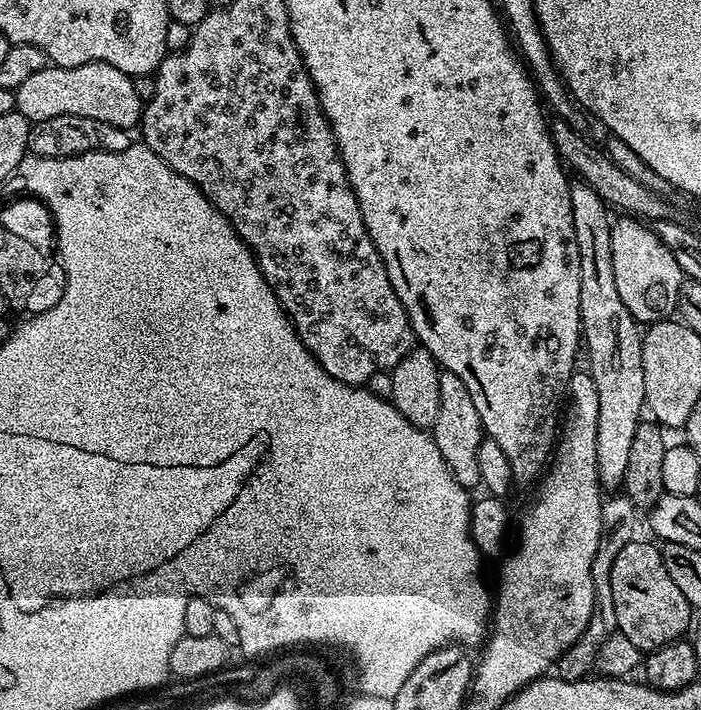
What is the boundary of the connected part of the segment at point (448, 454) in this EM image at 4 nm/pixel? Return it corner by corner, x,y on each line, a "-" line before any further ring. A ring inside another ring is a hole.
446,371
440,373
438,418
430,429
430,435
438,446
438,451
442,453
442,458
446,462
450,474
454,474
458,483
469,490
479,489
481,483
478,450
486,439
486,433
482,426
482,418
470,398
470,390
466,390
466,385
462,382
462,378
458,378
458,374

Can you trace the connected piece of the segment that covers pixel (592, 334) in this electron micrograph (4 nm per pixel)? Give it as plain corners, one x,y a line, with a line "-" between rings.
573,183
570,187
570,210
574,218
574,238
578,242
580,259
580,327
582,344
588,348
588,364
594,382
598,386
598,474
605,489
619,489
624,482
626,462
630,459
630,442
642,423
640,411
645,411
645,379
642,368
642,328
626,310
626,305
618,294
618,285
614,283
614,262
610,254
610,234
613,221
608,220
609,205
605,204
588,184

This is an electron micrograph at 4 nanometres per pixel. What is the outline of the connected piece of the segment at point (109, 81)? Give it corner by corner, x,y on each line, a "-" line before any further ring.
83,64
73,68
49,66
30,74
22,86
14,89
16,111
30,122
56,118
59,115
77,115
96,119
98,123
132,130
139,125
142,101
135,89
133,77
114,70
109,64

